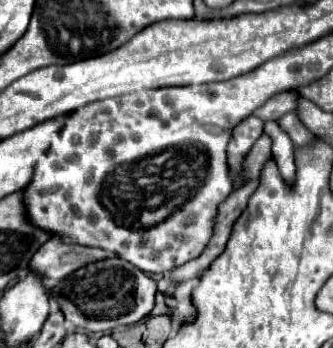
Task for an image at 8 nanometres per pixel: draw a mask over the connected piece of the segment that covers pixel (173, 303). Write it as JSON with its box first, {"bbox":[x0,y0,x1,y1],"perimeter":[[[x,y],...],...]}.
{"bbox":[165,291,195,327],"perimeter":[[[169,291],[167,299],[165,299],[167,307],[171,309],[171,317],[173,317],[173,323],[179,327],[179,325],[185,325],[185,323],[191,323],[195,321],[195,305],[191,301],[191,297],[185,297],[185,299],[177,299],[173,291]]]}

